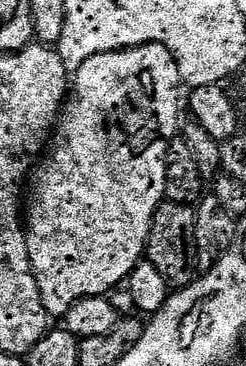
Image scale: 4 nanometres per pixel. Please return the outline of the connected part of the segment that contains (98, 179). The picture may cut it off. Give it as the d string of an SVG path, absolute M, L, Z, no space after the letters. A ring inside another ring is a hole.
M144 44L138 48L126 48L123 52L95 54L87 58L87 62L83 62L81 68L76 69L71 80L71 95L57 121L51 137L51 147L44 159L36 165L27 188L27 223L25 224L27 250L39 286L39 294L43 298L43 306L49 311L50 317L63 318L73 309L77 301L86 300L88 296L105 296L116 284L124 285L134 268L146 255L149 235L153 229L153 216L167 196L165 183L171 159L169 143L177 136L177 119L181 116L181 108L183 112L181 88L183 89L183 81L177 60L173 52L167 50L163 44Z

